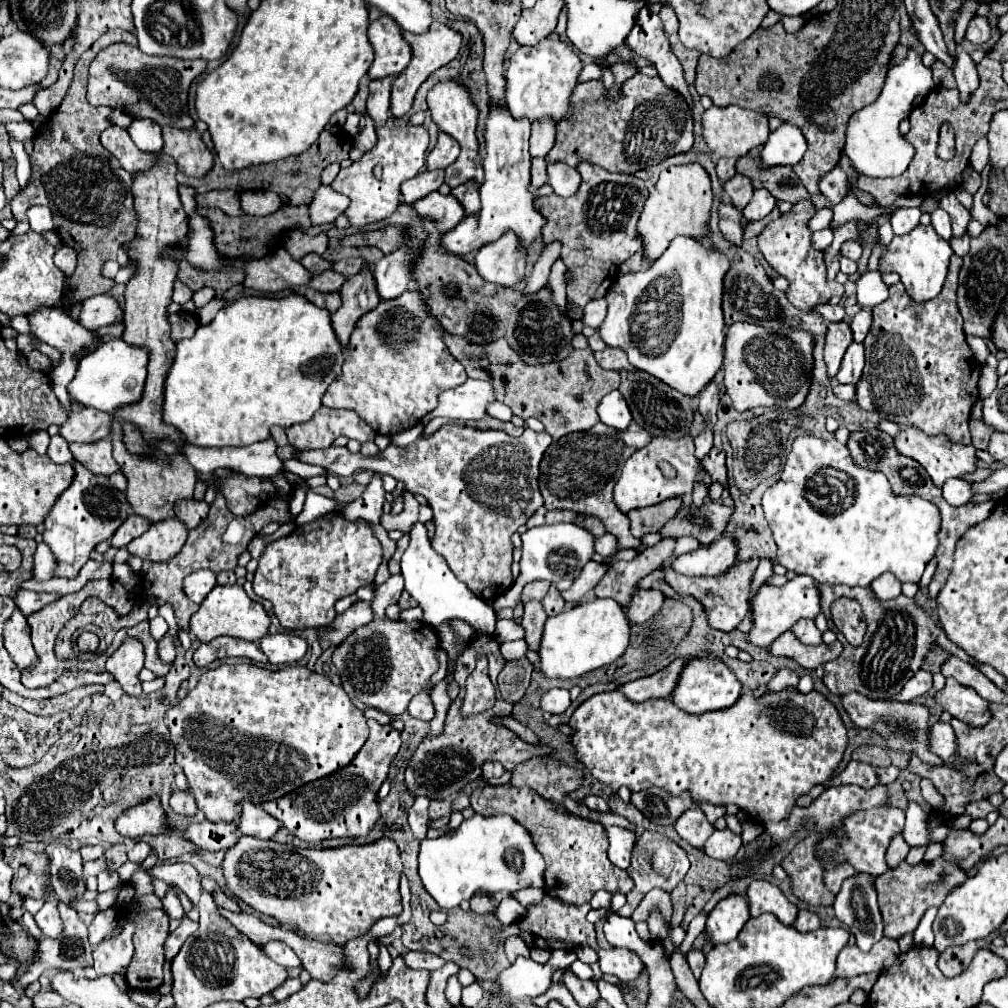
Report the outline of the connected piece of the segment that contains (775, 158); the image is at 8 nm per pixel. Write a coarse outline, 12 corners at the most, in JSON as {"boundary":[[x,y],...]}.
{"boundary":[[785,123],[769,133],[763,167],[795,165],[807,139]]}

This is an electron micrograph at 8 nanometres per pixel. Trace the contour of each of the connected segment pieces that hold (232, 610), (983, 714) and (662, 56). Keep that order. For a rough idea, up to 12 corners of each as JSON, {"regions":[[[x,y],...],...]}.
{"regions":[[[217,585],[191,615],[191,633],[259,641],[271,625],[239,585]],[[947,679],[935,701],[973,727],[991,719],[987,701]],[[639,11],[627,45],[655,65],[663,83],[693,107],[683,67],[671,53],[659,15]]]}

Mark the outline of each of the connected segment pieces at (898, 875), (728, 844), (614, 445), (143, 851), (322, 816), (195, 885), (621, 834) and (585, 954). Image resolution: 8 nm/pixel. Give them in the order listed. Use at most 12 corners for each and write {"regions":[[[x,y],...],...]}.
{"regions":[[[943,841],[921,863],[901,861],[875,879],[885,937],[915,931],[969,879],[940,857]],[[713,831],[703,849],[713,859],[731,861],[741,837]],[[597,423],[553,441],[541,461],[545,509],[599,517],[639,547],[613,487],[651,435]],[[137,841],[127,853],[129,861],[143,861],[151,847],[145,841]],[[369,719],[351,765],[261,807],[305,841],[367,835],[401,747]],[[181,861],[155,865],[153,879],[177,885],[197,905],[201,875]],[[607,827],[609,859],[621,869],[631,863],[635,831]],[[589,946],[575,949],[577,958],[586,964],[598,961],[595,950]]]}

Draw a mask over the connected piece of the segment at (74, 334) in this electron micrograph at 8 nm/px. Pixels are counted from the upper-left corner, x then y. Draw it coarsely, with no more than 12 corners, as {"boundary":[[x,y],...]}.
{"boundary":[[41,307],[29,315],[31,331],[61,351],[49,379],[63,409],[71,413],[67,385],[81,353],[101,337],[63,309]]}

